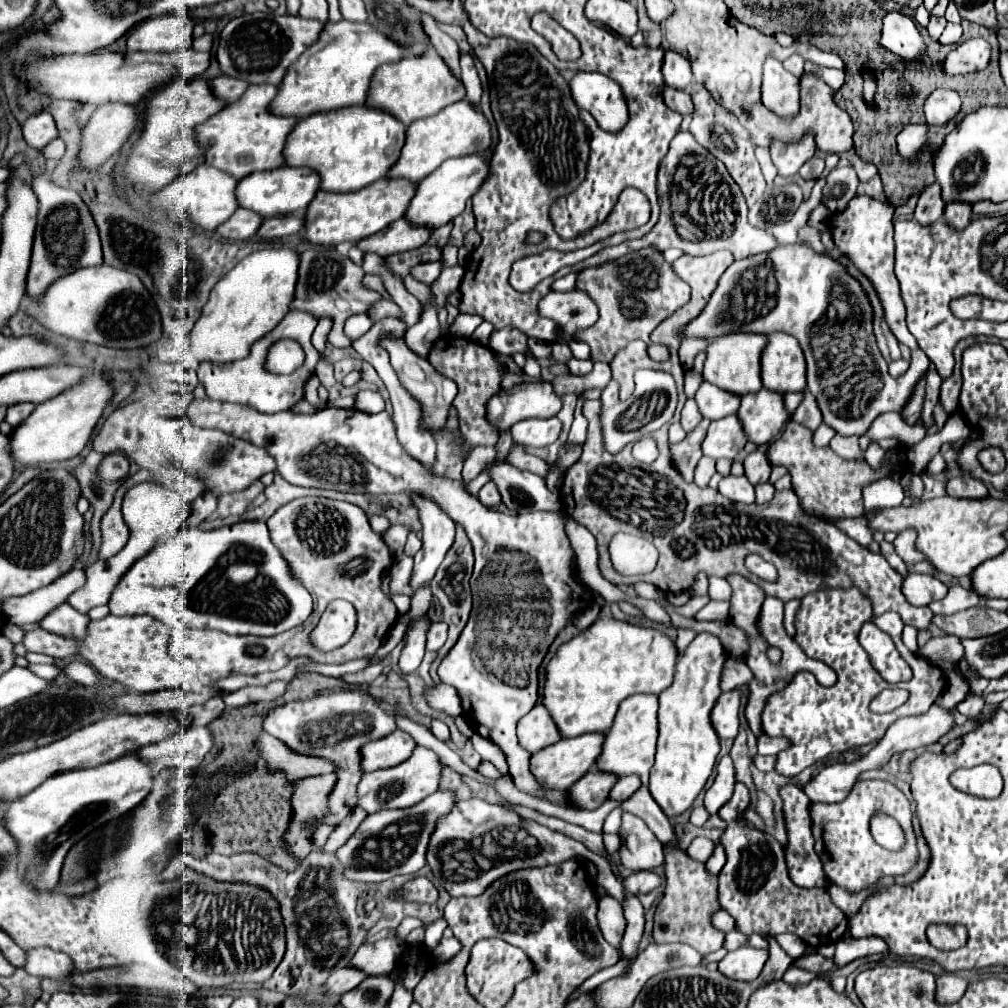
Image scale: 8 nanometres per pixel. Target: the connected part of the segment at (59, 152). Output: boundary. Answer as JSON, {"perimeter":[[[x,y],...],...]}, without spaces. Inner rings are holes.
{"perimeter":[[[59,136],[43,148],[45,158],[57,158],[59,160],[59,158],[63,158],[63,154],[65,154],[65,142]]]}

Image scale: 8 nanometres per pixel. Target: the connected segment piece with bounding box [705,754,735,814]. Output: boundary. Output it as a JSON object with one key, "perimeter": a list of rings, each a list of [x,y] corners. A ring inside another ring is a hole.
{"perimeter":[[[725,754],[717,766],[719,774],[715,778],[715,784],[705,792],[705,810],[709,810],[709,814],[717,814],[717,810],[731,798],[733,792],[733,760],[729,754]]]}

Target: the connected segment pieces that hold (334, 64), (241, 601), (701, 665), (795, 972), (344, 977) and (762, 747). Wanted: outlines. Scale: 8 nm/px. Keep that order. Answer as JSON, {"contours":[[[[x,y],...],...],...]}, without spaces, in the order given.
{"contours":[[[[327,22],[319,40],[309,46],[285,72],[281,84],[277,86],[277,96],[269,102],[269,112],[275,116],[305,118],[315,112],[359,106],[365,102],[373,72],[381,64],[395,62],[399,58],[401,48],[379,30],[373,30],[369,22]]],[[[243,520],[209,532],[181,528],[173,540],[155,546],[123,574],[107,606],[115,616],[149,614],[169,628],[215,628],[227,634],[275,636],[301,626],[309,618],[313,602],[301,582],[289,574],[279,550],[271,544],[267,524],[263,520]]],[[[697,634],[677,662],[673,684],[659,694],[659,740],[649,790],[667,818],[677,818],[693,806],[717,762],[721,748],[709,712],[721,694],[719,676],[725,660],[725,648],[715,634]]],[[[789,968],[789,970],[783,974],[783,980],[785,980],[787,984],[805,984],[805,982],[809,982],[809,980],[813,980],[813,978],[815,978],[815,974],[807,972],[807,970],[803,970],[803,968]]],[[[345,966],[345,968],[339,968],[337,972],[333,972],[329,976],[329,982],[325,982],[325,986],[331,994],[345,994],[345,992],[353,990],[355,986],[359,986],[365,978],[367,978],[367,974],[361,968]]],[[[765,734],[757,736],[757,748],[759,754],[777,754],[777,750],[785,750],[787,742],[783,738],[769,738]]]]}

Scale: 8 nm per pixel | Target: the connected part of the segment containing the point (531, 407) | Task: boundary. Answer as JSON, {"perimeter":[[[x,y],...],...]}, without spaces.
{"perimeter":[[[525,380],[513,388],[499,390],[487,402],[487,422],[507,430],[527,418],[553,418],[561,408],[561,398],[543,380]]]}

